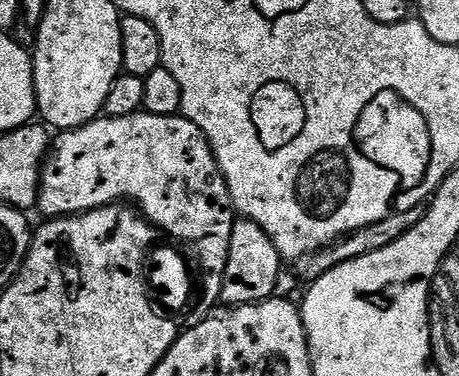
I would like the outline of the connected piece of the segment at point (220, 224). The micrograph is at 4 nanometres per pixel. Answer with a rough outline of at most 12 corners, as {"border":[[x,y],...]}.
{"border":[[105,115],[53,138],[46,219],[138,197],[198,242],[222,295],[236,220],[208,139],[181,115]]}

